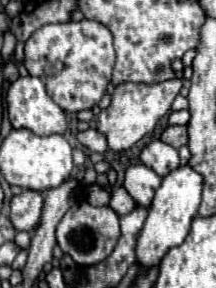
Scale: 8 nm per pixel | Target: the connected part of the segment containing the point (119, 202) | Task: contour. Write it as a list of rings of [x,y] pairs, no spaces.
[[[117,187],[117,189],[113,191],[113,195],[111,195],[109,207],[111,207],[113,211],[117,211],[117,215],[125,215],[125,213],[131,213],[131,211],[137,207],[137,203],[135,203],[135,199],[127,193],[125,187]]]

